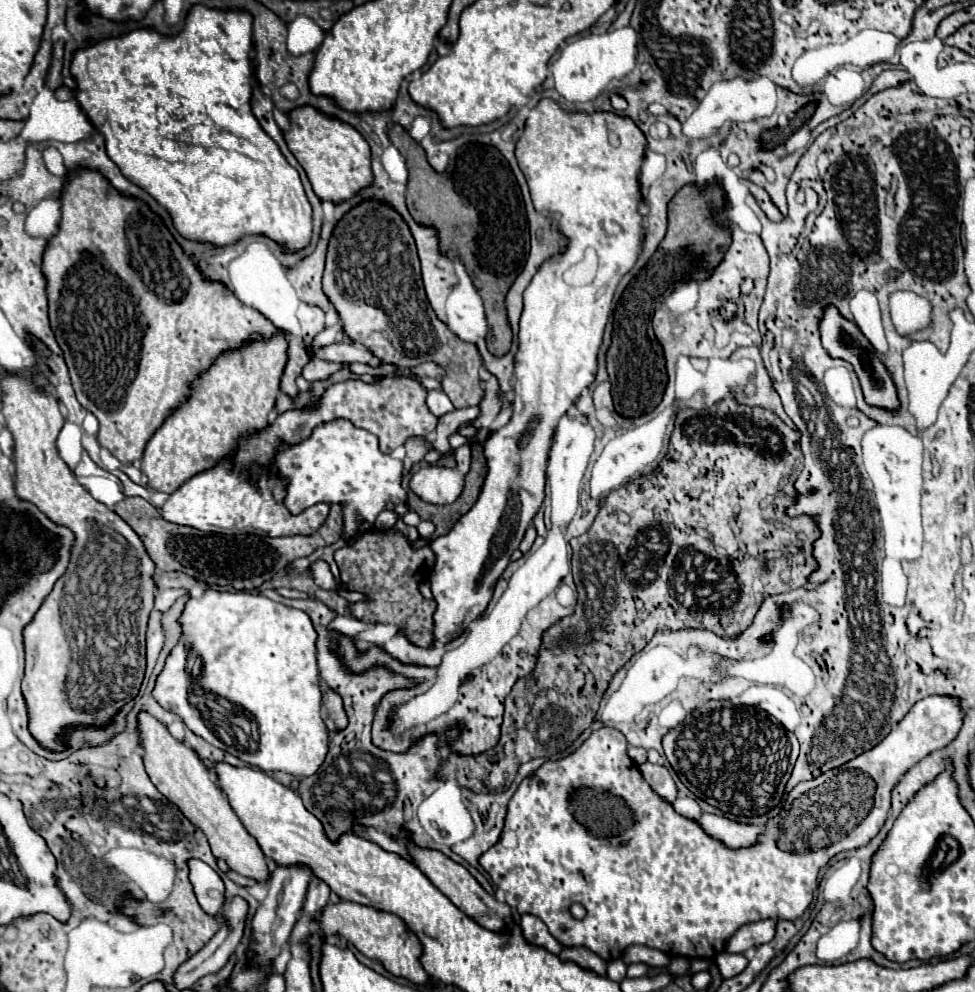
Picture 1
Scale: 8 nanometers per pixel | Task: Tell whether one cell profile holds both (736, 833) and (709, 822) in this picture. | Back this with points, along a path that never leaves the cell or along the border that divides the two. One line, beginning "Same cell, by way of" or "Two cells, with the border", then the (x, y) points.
Same cell, by way of (723, 828)

